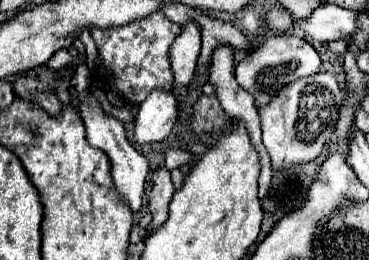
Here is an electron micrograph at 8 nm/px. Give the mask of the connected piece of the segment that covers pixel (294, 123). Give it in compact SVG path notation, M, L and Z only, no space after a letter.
M316 72L312 76L300 78L298 82L290 82L290 86L284 86L284 90L278 92L270 104L258 108L262 142L272 158L274 170L306 164L322 154L324 144L330 140L338 122L338 112L344 96L346 94L340 90L332 74Z

